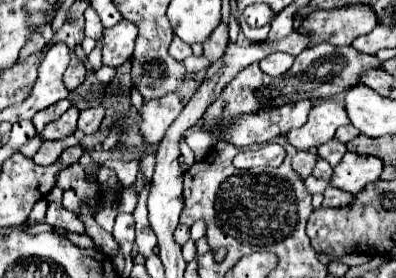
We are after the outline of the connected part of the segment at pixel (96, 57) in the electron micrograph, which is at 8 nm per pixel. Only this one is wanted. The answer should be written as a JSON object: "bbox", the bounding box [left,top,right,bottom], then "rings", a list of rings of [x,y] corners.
{"bbox":[88,37,104,71],"rings":[[[100,37],[100,39],[96,39],[96,47],[95,49],[88,55],[88,60],[93,64],[93,71],[97,71],[102,67],[102,45],[104,45],[104,39]]]}

